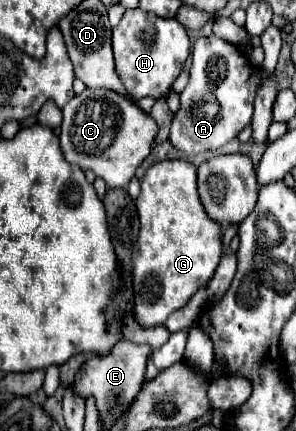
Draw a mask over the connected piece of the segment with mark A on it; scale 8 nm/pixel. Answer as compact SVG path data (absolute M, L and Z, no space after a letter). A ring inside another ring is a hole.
M216 35L200 37L192 49L190 81L180 93L180 109L174 113L170 127L170 143L186 155L214 151L232 141L244 127L250 125L252 105L258 87L272 77L266 69L254 69L248 57L232 43ZM214 101L218 107L190 107L196 103Z

